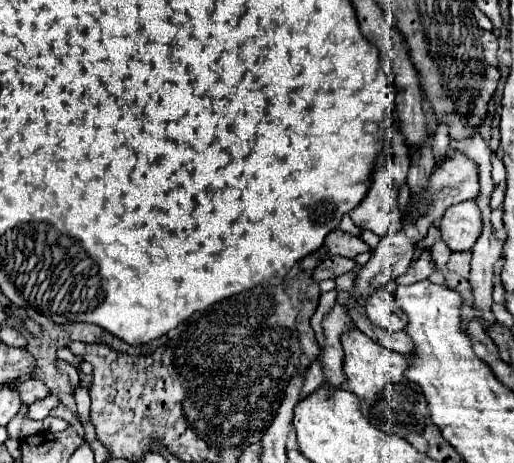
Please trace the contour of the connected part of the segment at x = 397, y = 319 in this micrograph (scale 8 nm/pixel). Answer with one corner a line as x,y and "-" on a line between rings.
384,287
364,301
364,309
370,323
376,327
382,327
386,331
406,329
406,313
398,307
394,295
390,295

